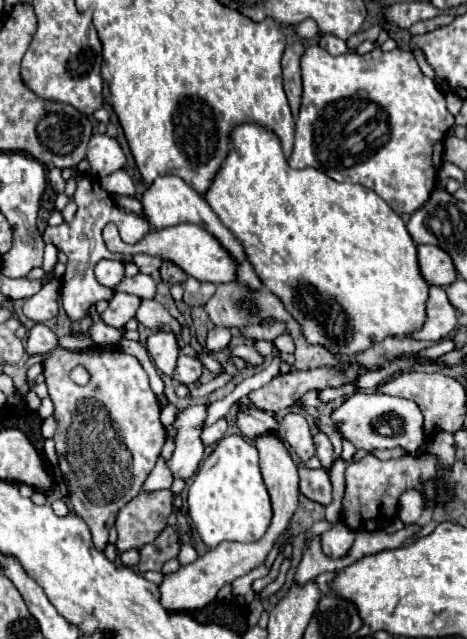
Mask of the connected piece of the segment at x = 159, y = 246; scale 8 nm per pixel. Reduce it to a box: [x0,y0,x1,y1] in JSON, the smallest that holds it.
[102,223,237,282]

